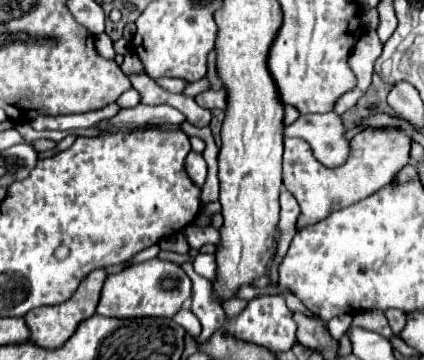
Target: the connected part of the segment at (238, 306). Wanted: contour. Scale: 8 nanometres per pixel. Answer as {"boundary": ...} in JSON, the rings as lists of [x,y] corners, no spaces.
{"boundary":[[[229,299],[223,303],[223,309],[225,309],[227,317],[235,317],[245,309],[245,305],[247,305],[245,299]]]}

